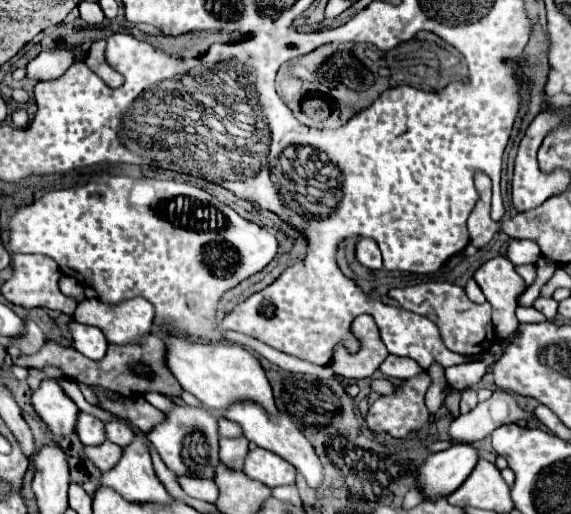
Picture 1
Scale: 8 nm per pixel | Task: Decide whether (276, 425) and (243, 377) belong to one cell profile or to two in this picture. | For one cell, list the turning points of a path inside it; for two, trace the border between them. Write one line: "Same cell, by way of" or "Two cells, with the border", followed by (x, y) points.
Two cells, with the border (218, 414), (227, 410), (236, 402), (249, 399), (262, 406), (270, 414), (276, 415), (277, 413)

